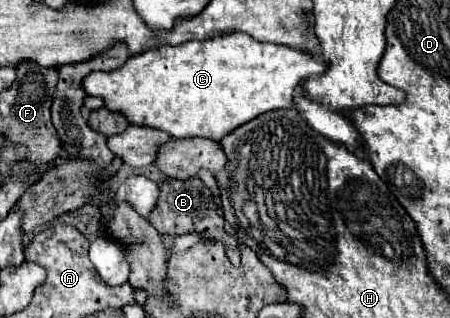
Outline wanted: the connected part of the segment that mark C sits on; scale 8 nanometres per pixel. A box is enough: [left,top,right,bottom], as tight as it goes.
[81,33,327,141]

